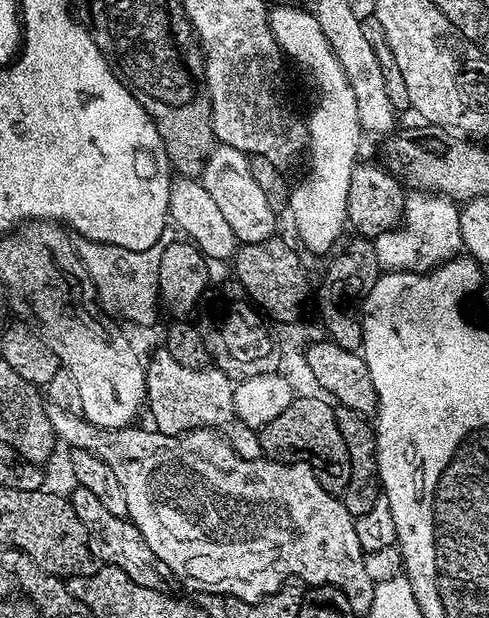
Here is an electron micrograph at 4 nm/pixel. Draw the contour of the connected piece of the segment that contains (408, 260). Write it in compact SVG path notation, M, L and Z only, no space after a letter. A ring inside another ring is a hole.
M409 191L404 198L404 219L397 227L372 240L377 266L384 272L427 272L461 255L464 243L457 201L435 192Z

